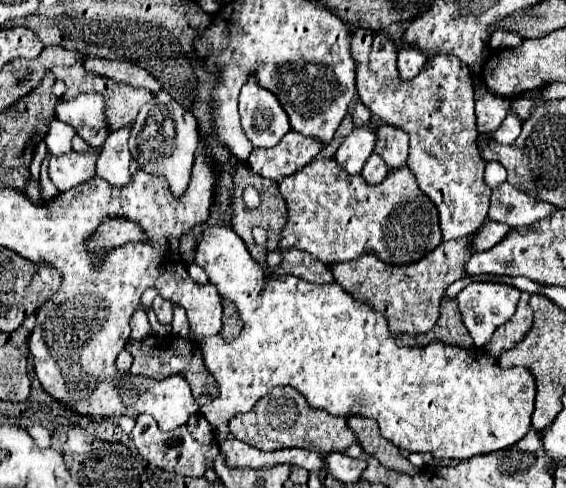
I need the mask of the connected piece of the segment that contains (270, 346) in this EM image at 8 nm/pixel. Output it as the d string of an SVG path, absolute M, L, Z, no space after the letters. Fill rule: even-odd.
M208 227L204 233L202 233L202 239L198 239L198 251L196 251L196 265L200 265L210 283L214 283L220 291L220 295L224 299L230 299L236 309L240 311L240 317L244 321L244 329L242 333L234 339L234 341L224 341L222 337L204 337L198 341L198 347L202 351L202 345L204 345L204 351L202 351L202 357L204 357L204 363L206 363L206 369L210 371L210 375L216 379L218 383L218 397L214 397L212 401L208 401L206 405L200 407L200 413L204 413L204 417L208 419L208 423L212 425L214 433L216 433L216 439L222 441L222 439L228 439L230 437L230 429L228 429L228 423L234 415L238 413L246 413L252 409L252 405L264 397L270 389L278 387L278 385L290 385L294 389L298 389L310 407L314 409L322 409L322 411L328 411L330 415L334 417L348 417L348 415L362 415L362 417L372 417L378 421L380 425L380 433L392 441L396 447L400 449L408 449L410 453L430 453L432 457L436 459L458 459L458 461L466 461L474 455L482 455L482 453L492 453L492 451L498 451L498 449L504 449L504 447L510 447L514 445L518 439L522 439L526 433L528 433L528 427L530 427L530 417L532 417L532 411L534 411L534 397L536 397L536 381L534 381L534 375L530 373L528 367L512 367L512 369L502 369L498 365L498 361L494 357L490 357L484 347L470 347L470 349L464 349L464 347L456 347L456 345L448 345L448 343L442 343L442 341L436 341L436 343L428 343L424 347L398 347L394 337L390 335L390 327L386 327L386 319L384 315L378 315L378 311L366 307L366 303L362 303L360 299L354 299L352 295L348 295L346 291L342 291L342 287L338 287L338 283L324 283L324 285L314 285L314 283L308 283L304 279L296 279L294 275L266 275L262 271L262 267L250 257L244 241L228 227Z

